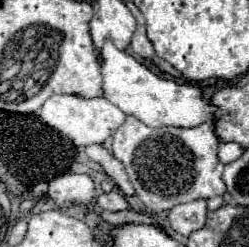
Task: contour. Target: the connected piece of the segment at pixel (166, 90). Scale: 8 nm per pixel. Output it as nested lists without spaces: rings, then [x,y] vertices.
[[[109,39],[103,45],[103,91],[105,99],[113,105],[117,105],[125,115],[133,115],[147,127],[197,127],[201,123],[215,123],[217,121],[217,107],[203,99],[201,87],[191,83],[175,83],[173,79],[161,79],[155,73],[151,73],[145,65],[135,61],[125,51],[119,51]]]

